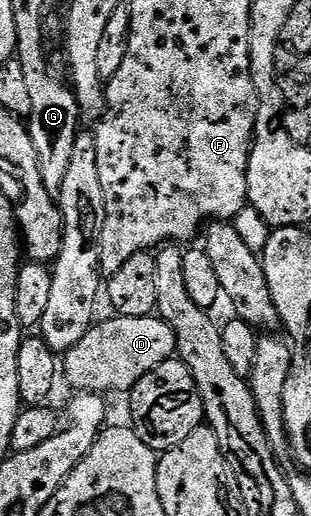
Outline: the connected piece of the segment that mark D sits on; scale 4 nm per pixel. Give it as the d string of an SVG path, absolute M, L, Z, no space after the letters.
M117 316L93 323L78 346L70 349L62 360L62 376L77 393L127 393L150 370L177 355L176 335L159 316Z

